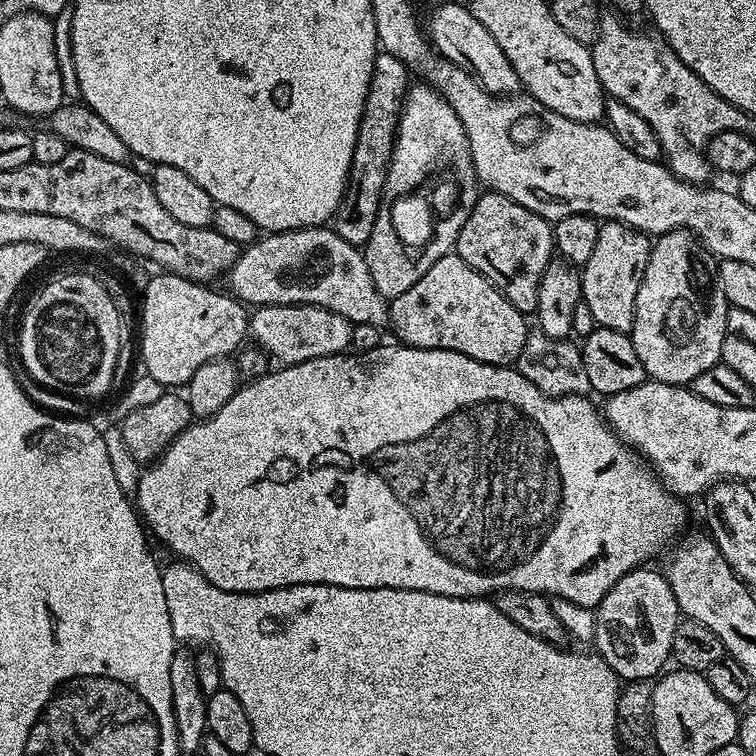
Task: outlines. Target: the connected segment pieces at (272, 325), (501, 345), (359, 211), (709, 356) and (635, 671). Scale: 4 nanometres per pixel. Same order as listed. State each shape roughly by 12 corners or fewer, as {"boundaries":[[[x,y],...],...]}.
{"boundaries":[[[313,304],[259,305],[249,333],[287,366],[343,353],[352,325]],[[462,257],[388,309],[395,339],[515,365],[530,333]],[[377,51],[334,231],[368,243],[410,70]],[[655,237],[632,323],[644,375],[691,385],[721,363],[692,240]],[[633,568],[594,609],[621,681],[669,663],[682,613],[663,571]]]}

